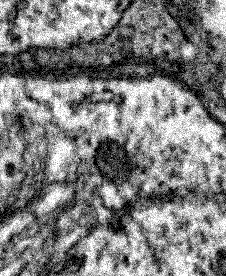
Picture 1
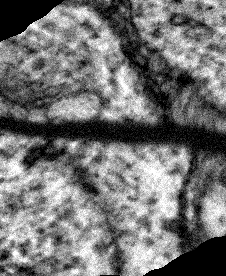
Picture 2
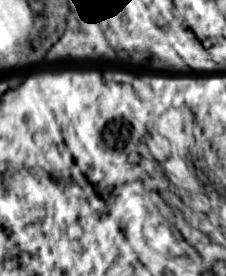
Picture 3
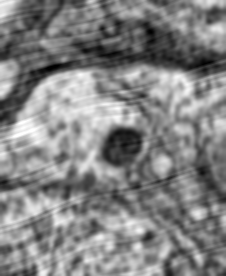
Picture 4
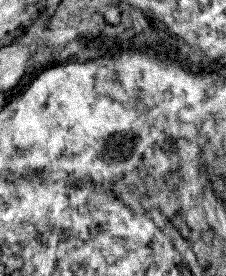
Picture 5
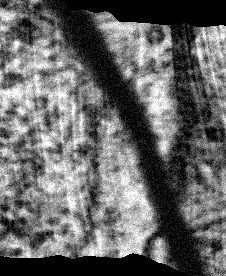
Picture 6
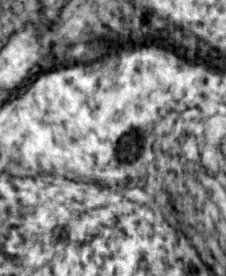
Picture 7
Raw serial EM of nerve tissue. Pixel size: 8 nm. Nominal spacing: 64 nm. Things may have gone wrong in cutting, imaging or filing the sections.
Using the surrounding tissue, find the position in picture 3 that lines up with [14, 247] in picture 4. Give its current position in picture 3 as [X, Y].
[17, 228]

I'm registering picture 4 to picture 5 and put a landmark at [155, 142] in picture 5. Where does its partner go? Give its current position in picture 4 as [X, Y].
[160, 140]

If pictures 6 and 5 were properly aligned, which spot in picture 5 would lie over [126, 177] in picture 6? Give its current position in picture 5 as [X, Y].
[55, 140]

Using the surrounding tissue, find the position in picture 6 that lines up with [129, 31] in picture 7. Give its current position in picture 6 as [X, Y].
[199, 152]

